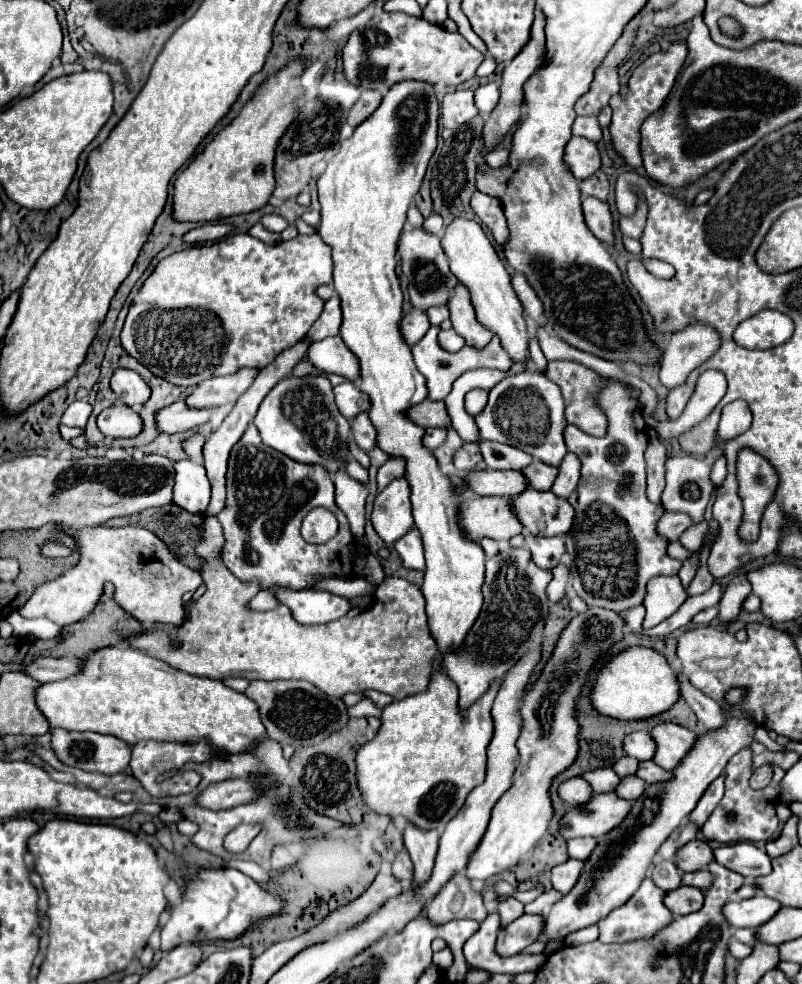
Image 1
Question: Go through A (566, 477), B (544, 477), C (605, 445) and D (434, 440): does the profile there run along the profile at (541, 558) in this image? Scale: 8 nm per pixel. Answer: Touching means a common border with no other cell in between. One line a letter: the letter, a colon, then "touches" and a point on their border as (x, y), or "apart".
A: apart
B: apart
C: touches (565, 546)
D: apart

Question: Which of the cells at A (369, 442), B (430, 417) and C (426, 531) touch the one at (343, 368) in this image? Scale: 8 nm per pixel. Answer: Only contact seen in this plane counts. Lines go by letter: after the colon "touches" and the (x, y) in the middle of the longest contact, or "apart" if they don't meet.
A: apart
B: apart
C: touches (354, 355)

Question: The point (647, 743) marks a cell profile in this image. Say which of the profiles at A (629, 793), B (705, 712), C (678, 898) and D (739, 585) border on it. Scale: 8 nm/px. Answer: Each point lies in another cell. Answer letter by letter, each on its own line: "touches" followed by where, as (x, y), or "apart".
A: apart
B: apart
C: apart
D: apart

